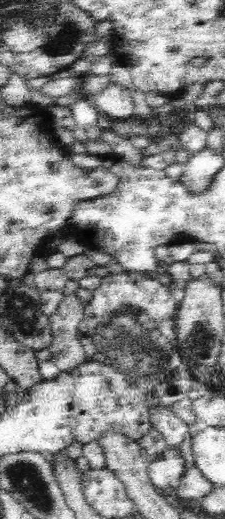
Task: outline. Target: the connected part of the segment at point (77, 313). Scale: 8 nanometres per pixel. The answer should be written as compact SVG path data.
M68 280L62 289L63 301L59 303L57 311L48 317L52 331L48 347L52 355L50 359L61 373L73 373L79 364L89 361L78 338L78 327L83 319L84 305L75 294L79 288L78 282Z

